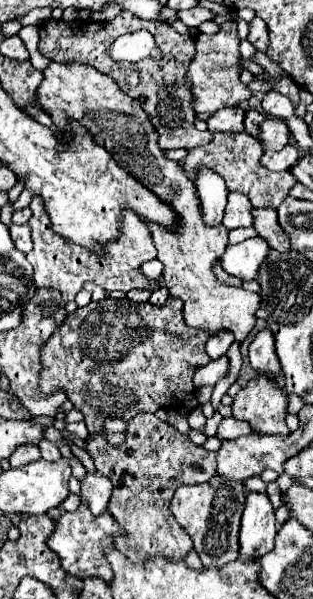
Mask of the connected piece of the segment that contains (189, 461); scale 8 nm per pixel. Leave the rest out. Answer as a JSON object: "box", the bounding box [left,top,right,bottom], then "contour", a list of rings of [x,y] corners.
{"box":[84,413,216,563],"contour":[[[138,413],[132,417],[124,435],[124,443],[120,447],[112,447],[104,435],[90,433],[84,447],[92,457],[96,471],[106,475],[114,485],[108,513],[122,527],[122,535],[114,535],[114,547],[134,563],[142,563],[156,553],[184,559],[192,549],[192,539],[176,523],[168,507],[180,485],[206,483],[216,475],[216,455],[214,451],[210,453],[200,445],[194,445],[186,435],[152,413]]]}

